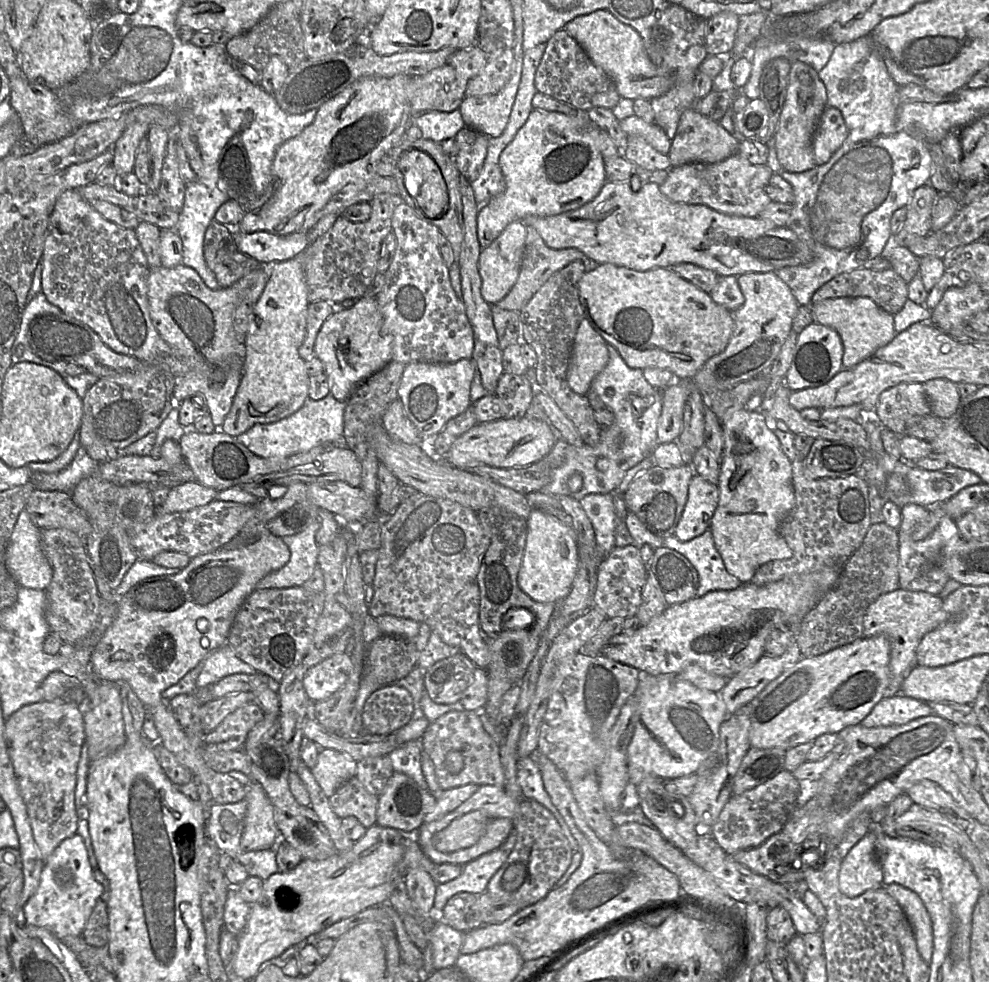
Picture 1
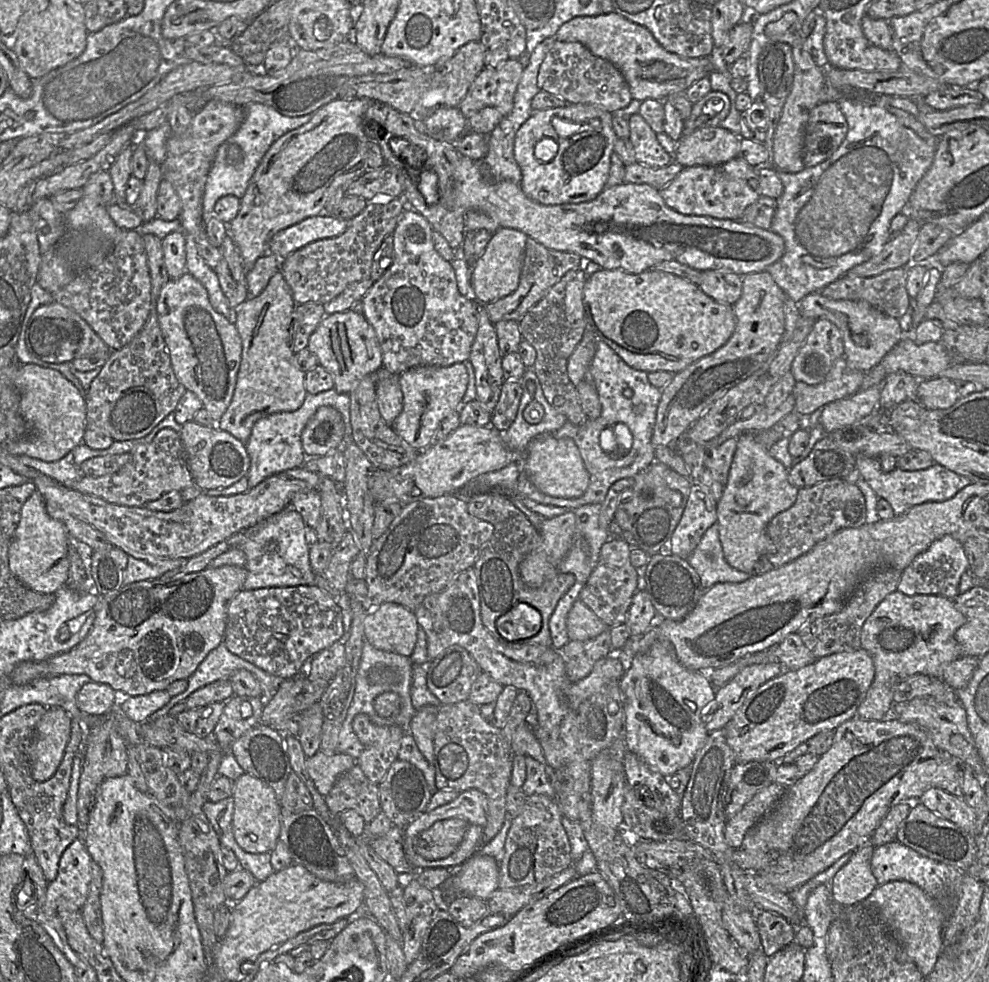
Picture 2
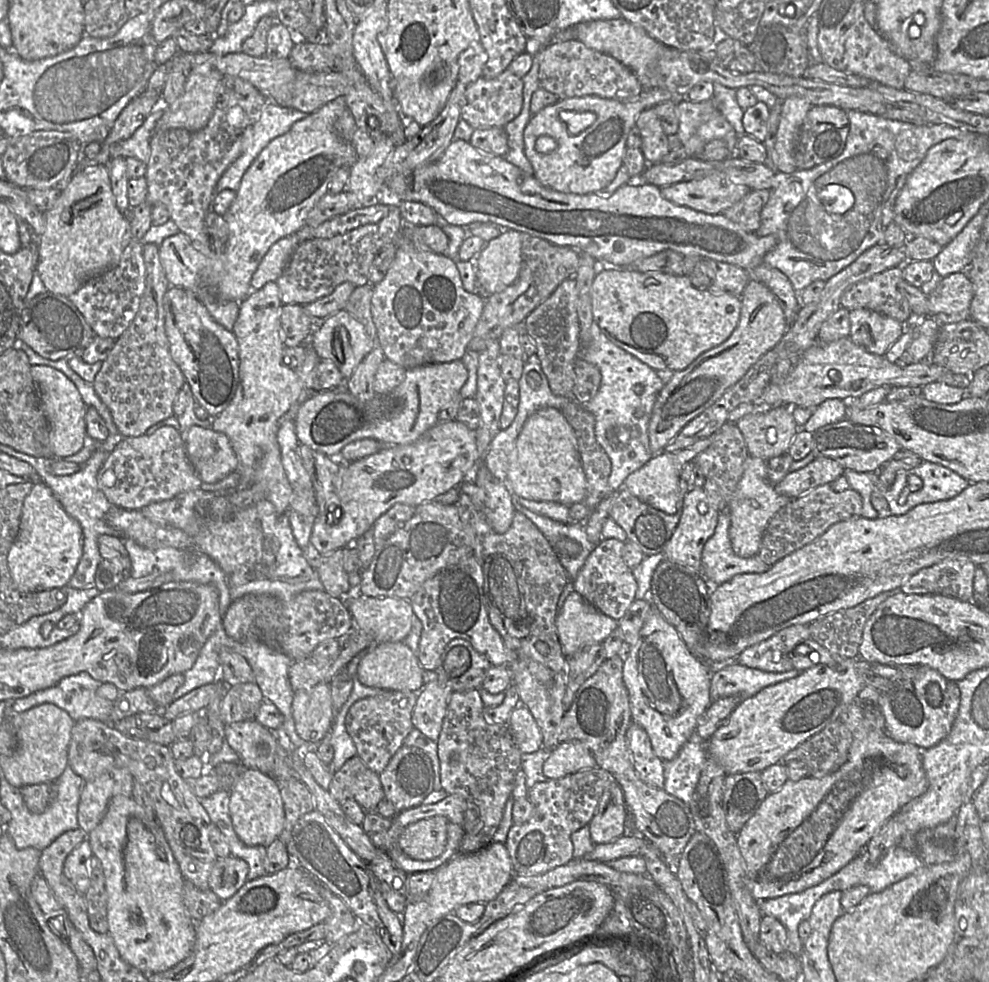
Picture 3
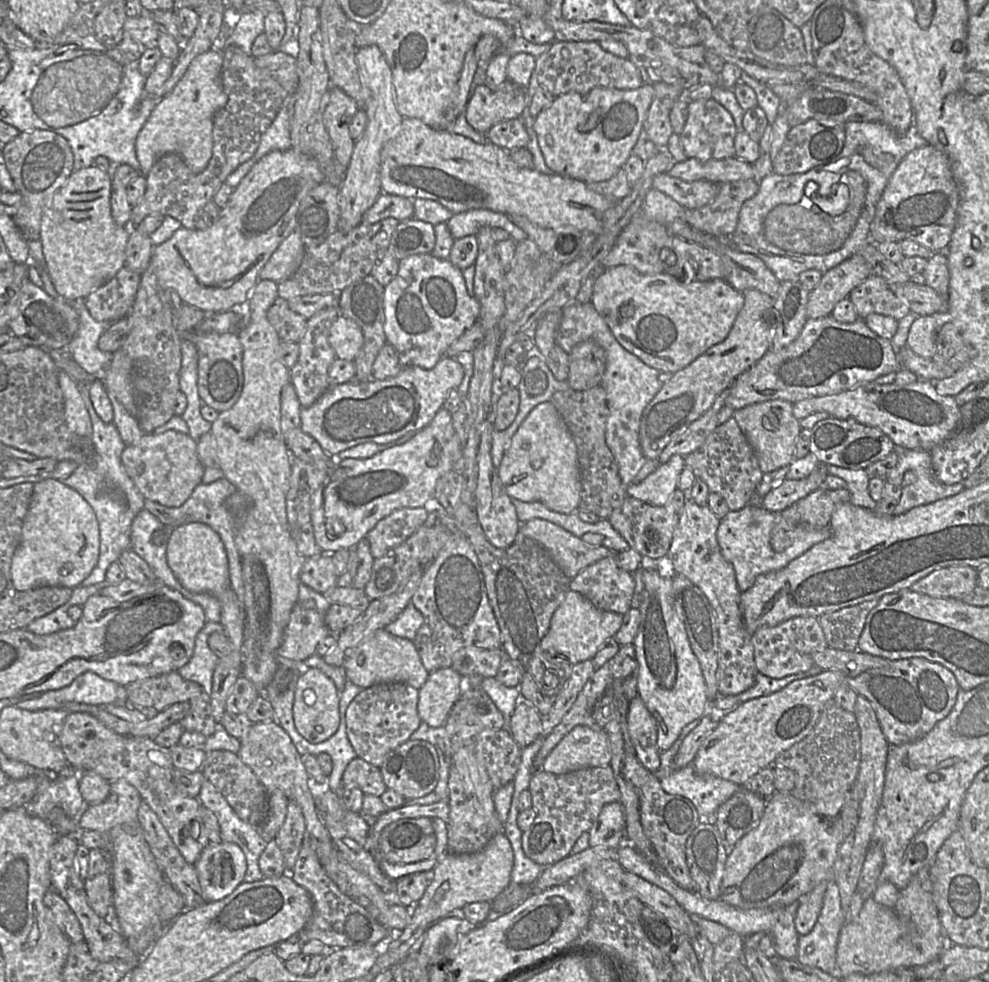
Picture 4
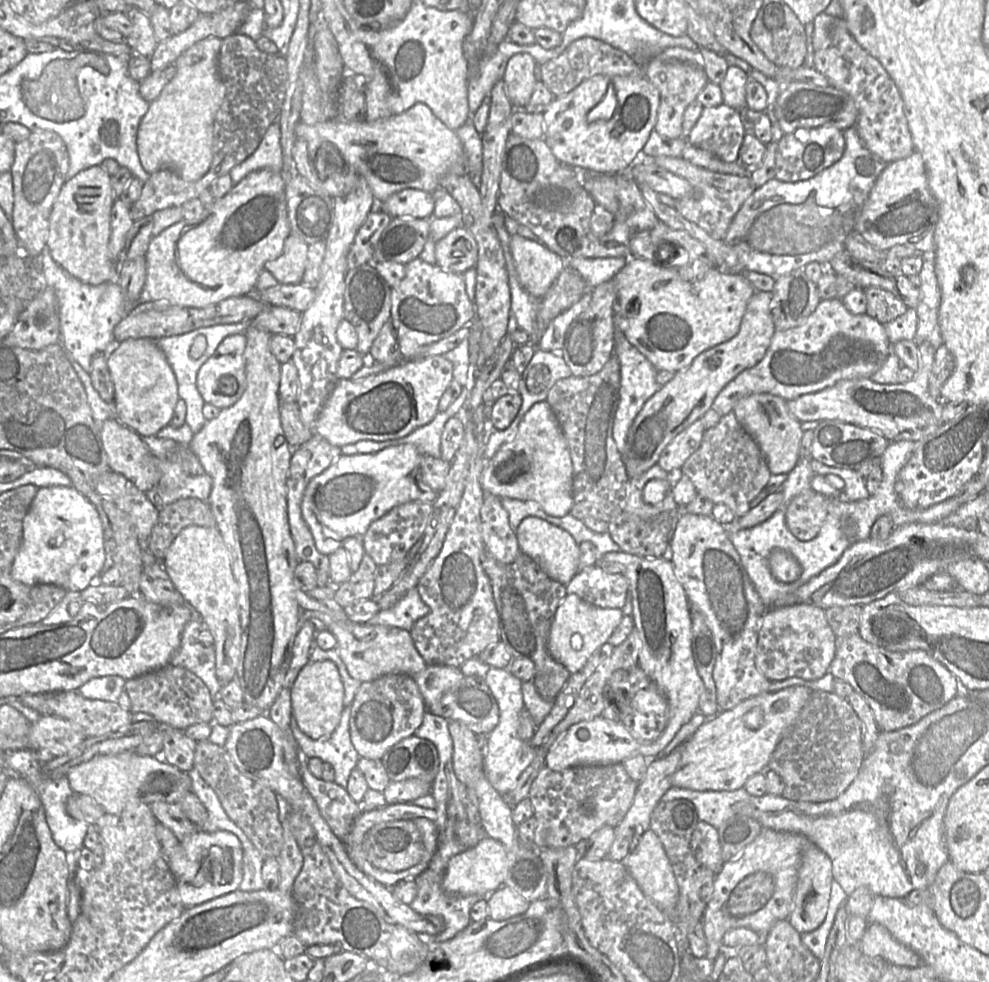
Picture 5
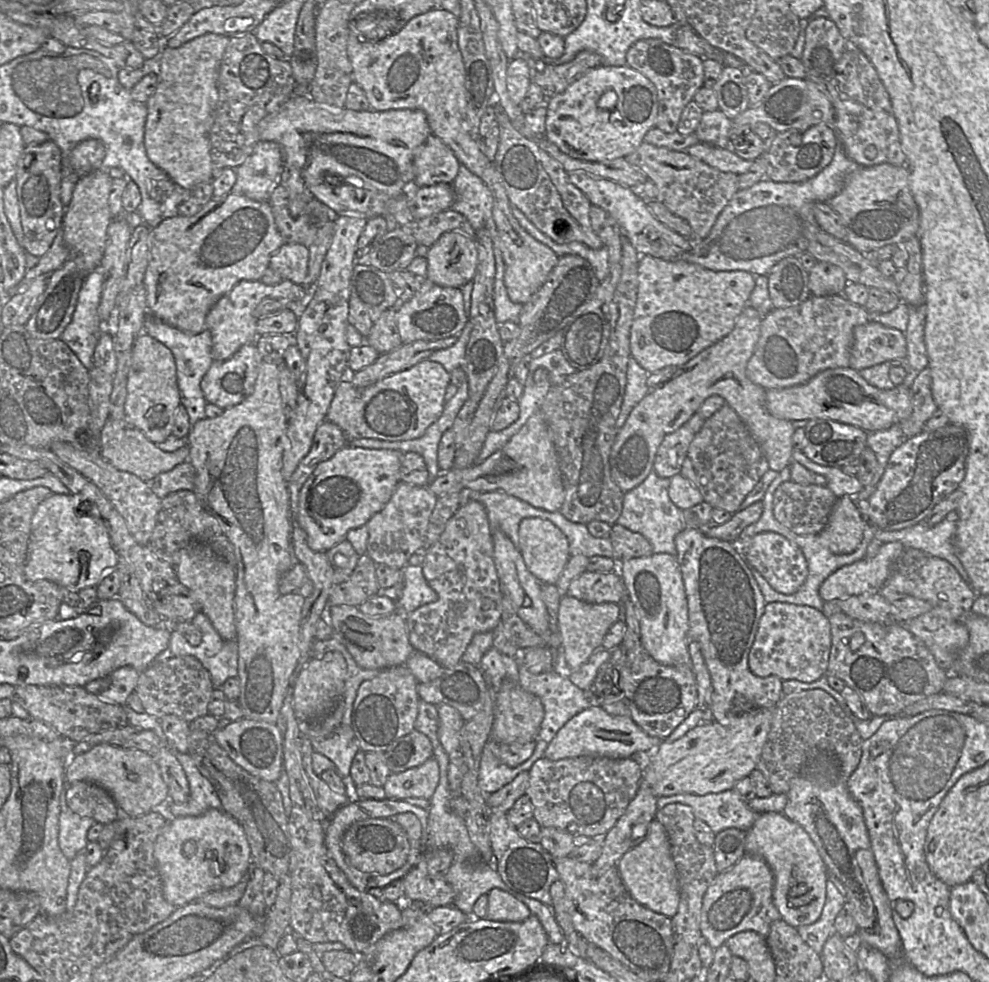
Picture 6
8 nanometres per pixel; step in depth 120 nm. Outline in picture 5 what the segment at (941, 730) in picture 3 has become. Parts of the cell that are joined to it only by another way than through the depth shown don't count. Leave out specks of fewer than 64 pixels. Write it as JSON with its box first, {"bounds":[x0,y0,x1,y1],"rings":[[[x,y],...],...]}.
{"bounds":[828,632,961,732],"rings":[[[859,632],[836,636],[835,656],[828,671],[849,683],[865,699],[880,731],[885,732],[917,723],[961,691],[957,677],[925,651],[889,651],[867,642]]]}

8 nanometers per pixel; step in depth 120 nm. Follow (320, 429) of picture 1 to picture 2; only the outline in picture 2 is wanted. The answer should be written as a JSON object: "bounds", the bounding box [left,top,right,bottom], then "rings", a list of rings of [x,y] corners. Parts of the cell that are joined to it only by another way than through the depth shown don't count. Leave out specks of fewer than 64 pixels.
{"bounds":[246,388,353,488],"rings":[[[334,388],[314,395],[307,393],[303,404],[297,410],[270,414],[254,424],[246,442],[247,453],[250,458],[250,468],[246,475],[249,488],[253,488],[276,473],[303,466],[307,457],[303,451],[301,434],[307,422],[321,406],[331,406],[341,414],[345,427],[342,442],[345,451],[345,448],[353,441],[349,394],[339,393]]]}

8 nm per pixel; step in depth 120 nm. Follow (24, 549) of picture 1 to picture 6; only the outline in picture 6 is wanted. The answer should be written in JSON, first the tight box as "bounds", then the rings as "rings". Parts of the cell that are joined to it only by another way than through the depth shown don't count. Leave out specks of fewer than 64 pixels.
{"bounds":[24,493,118,592],"rings":[[[52,493],[37,506],[31,519],[24,563],[28,580],[49,580],[77,592],[96,587],[103,575],[117,564],[118,555],[104,523],[78,511],[76,499],[70,493]]]}

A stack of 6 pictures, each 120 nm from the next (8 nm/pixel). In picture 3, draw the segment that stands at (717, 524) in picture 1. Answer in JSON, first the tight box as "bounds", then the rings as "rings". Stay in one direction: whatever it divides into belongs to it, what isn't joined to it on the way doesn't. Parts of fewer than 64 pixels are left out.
{"bounds":[727,457,791,558],"rings":[[[752,457],[746,459],[744,472],[737,487],[727,503],[730,514],[729,537],[736,555],[746,558],[758,553],[764,531],[776,512],[786,506],[791,499],[779,494],[767,477],[767,461]]]}

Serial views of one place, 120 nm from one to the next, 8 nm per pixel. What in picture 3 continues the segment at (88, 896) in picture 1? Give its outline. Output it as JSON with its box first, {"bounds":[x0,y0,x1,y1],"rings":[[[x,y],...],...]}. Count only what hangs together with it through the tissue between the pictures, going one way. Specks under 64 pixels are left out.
{"bounds":[63,840,93,895],"rings":[[[88,840],[81,842],[66,858],[63,874],[75,890],[85,895],[90,884],[90,862],[93,852]]]}

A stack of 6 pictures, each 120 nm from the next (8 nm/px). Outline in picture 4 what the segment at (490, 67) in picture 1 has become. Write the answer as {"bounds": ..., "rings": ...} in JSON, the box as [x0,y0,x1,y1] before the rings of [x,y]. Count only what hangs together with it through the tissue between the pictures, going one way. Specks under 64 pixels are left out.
{"bounds":[464,79,525,134],"rings":[[[506,79],[496,89],[490,89],[485,83],[475,86],[464,115],[473,129],[485,134],[502,121],[518,118],[525,105],[525,88]]]}

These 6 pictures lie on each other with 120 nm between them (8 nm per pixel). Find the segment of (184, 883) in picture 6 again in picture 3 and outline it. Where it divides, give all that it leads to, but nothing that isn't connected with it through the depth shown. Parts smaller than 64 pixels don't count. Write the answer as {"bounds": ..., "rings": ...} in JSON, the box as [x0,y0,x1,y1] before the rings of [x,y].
{"bounds":[209,858,248,902],"rings":[[[217,858],[209,876],[209,888],[224,902],[247,882],[248,872],[248,864],[241,858]]]}

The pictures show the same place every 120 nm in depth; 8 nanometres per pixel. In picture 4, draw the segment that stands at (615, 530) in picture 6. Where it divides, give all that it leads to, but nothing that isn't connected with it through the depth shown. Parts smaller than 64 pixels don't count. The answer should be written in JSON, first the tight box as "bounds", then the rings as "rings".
{"bounds":[608,489,688,558],"rings":[[[680,489],[673,492],[664,506],[651,505],[628,495],[623,504],[612,512],[608,520],[613,528],[627,541],[630,548],[639,552],[643,557],[663,558],[668,553],[674,530],[687,499],[688,492]]]}

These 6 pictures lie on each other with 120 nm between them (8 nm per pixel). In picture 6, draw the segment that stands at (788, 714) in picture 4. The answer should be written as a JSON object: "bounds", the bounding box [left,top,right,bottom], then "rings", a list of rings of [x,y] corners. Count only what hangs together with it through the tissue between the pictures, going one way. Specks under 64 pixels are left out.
{"bounds":[642,708,773,797],"rings":[[[773,708],[743,713],[728,722],[701,722],[683,737],[660,745],[647,755],[642,780],[657,797],[677,794],[705,795],[732,789],[756,768],[767,741]]]}

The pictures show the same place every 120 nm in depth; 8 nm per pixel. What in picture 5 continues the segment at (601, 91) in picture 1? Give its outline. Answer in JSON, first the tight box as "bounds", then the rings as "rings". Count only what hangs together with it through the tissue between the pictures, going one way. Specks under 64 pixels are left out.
{"bounds":[539,38,642,98],"rings":[[[594,38],[573,41],[558,57],[539,65],[541,82],[554,98],[566,95],[584,80],[595,75],[631,76],[642,73],[642,68],[632,57],[609,44]]]}

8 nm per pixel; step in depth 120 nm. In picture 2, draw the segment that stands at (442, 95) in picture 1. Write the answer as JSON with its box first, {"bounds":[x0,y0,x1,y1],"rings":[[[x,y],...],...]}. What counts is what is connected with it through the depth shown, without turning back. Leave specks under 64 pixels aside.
{"bounds":[338,41,485,114],"rings":[[[470,41],[452,56],[426,66],[409,65],[392,73],[367,74],[349,78],[341,87],[338,98],[367,98],[391,106],[404,114],[412,114],[423,93],[446,85],[443,106],[456,108],[468,92],[469,87],[485,67],[484,47],[479,41]]]}

